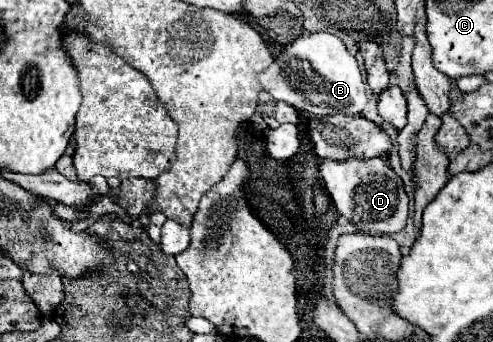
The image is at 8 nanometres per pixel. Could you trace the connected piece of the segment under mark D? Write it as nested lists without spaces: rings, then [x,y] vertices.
[[[375,156],[369,160],[349,158],[349,160],[321,160],[319,174],[325,188],[341,216],[357,226],[357,230],[367,234],[393,234],[401,232],[407,222],[407,194],[403,190],[401,178],[389,166],[387,156]]]

